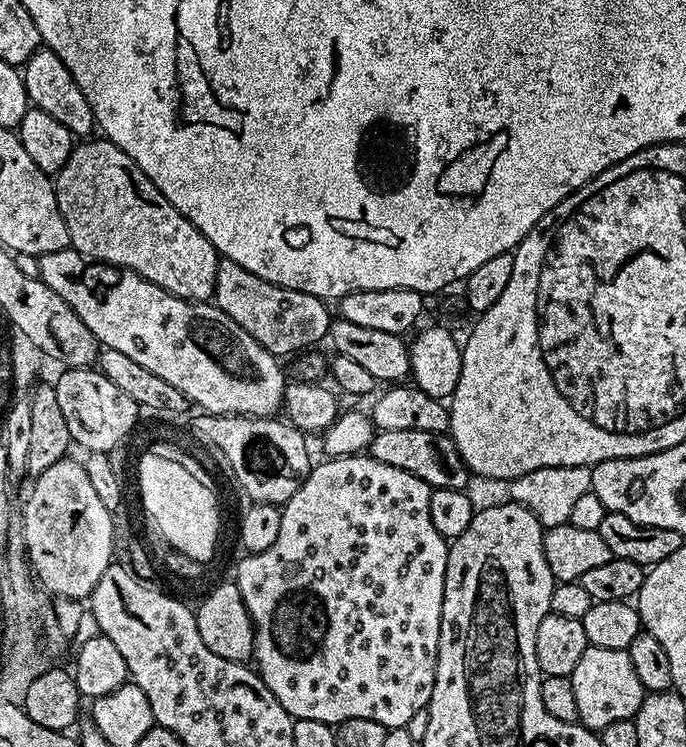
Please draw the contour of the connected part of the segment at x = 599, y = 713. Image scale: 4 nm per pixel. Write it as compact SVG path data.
M589 646L582 654L582 658L578 658L578 666L574 666L571 677L574 695L578 701L578 721L585 728L593 730L610 726L610 722L633 719L646 695L642 682L638 682L638 674L634 674L634 662L630 662L627 650L602 650Z

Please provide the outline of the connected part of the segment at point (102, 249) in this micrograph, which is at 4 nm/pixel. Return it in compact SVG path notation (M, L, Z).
M88 138L83 142L77 143L75 147L73 147L70 158L66 158L66 166L62 166L62 170L55 173L54 176L58 210L66 222L68 242L71 248L74 249L75 252L80 253L81 257L87 258L89 261L102 264L115 264L119 269L129 268L130 270L134 270L142 278L154 282L154 286L162 286L162 290L166 290L170 294L174 294L183 300L198 300L201 302L211 301L216 290L216 275L218 274L218 266L220 265L216 247L213 246L212 243L210 243L209 240L207 240L207 238L160 193L158 186L154 186L154 182L150 182L150 178L146 178L146 174L138 165L136 165L134 158L130 158L130 154L126 154L112 140L107 138L99 138L100 140L96 139L97 138Z

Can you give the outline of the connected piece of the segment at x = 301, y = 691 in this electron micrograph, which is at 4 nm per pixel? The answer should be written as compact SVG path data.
M367 454L333 456L324 462L311 469L301 488L280 508L282 526L278 526L278 538L274 538L273 544L266 546L266 550L245 555L245 560L236 568L234 582L256 630L254 668L274 698L278 698L289 716L297 720L313 720L335 726L350 718L370 718L370 722L378 722L386 729L407 728L414 714L427 709L434 690L449 541L434 530L434 518L430 518L432 489L422 482L422 478L406 474L406 470L398 470L398 466L386 466L386 462L378 462Z

